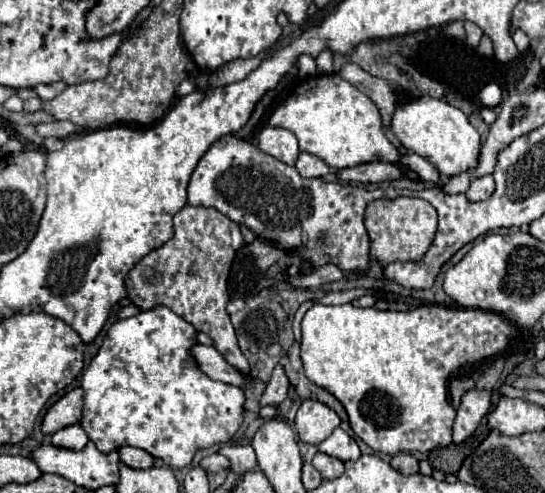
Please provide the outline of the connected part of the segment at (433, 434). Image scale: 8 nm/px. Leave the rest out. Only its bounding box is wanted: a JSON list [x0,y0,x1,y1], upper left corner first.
[300,304,518,452]

